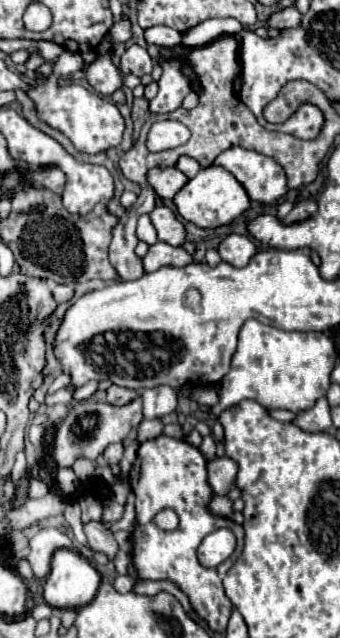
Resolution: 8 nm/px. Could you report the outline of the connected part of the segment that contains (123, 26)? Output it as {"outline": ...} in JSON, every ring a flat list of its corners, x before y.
{"outline":[[120,21,112,27,112,43,126,43,130,39,130,21]]}

